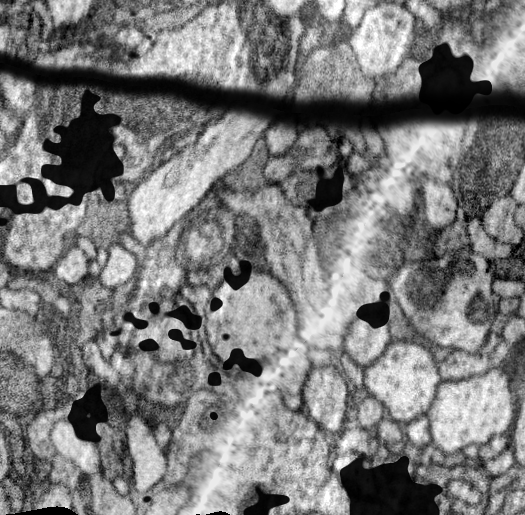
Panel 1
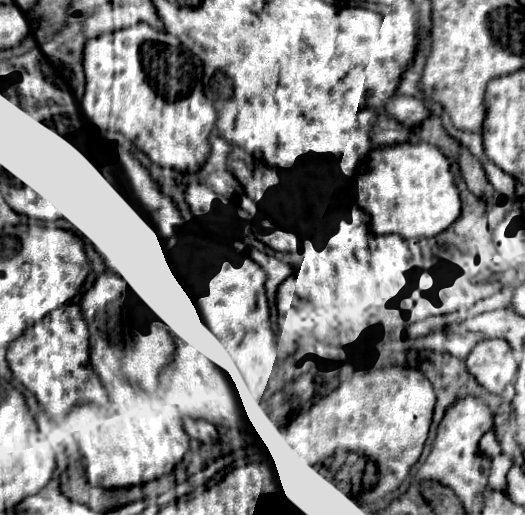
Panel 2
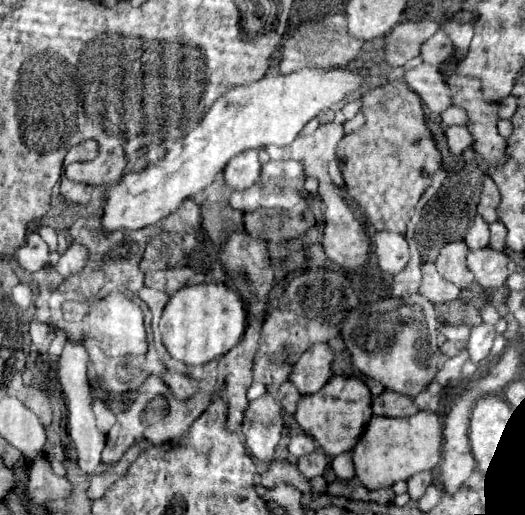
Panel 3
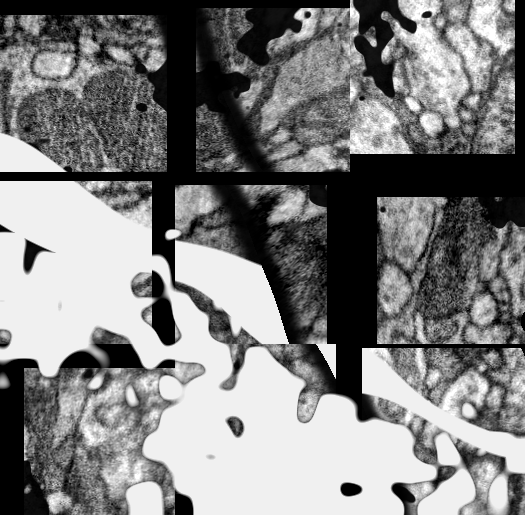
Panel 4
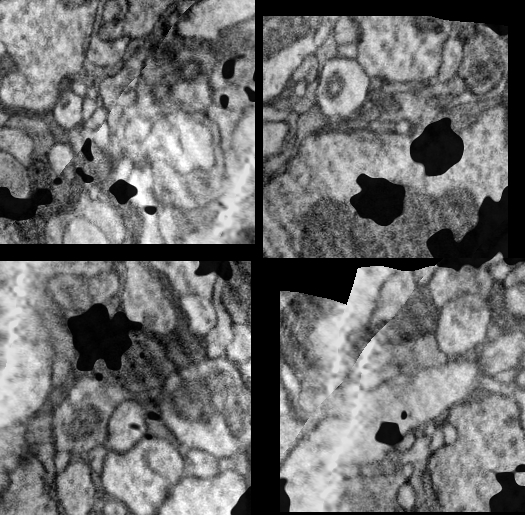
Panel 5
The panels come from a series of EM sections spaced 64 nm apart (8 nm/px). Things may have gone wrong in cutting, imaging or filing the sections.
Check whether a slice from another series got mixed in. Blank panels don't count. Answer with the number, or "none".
2

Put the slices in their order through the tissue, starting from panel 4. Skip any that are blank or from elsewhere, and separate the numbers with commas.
4, 1, 3, 5

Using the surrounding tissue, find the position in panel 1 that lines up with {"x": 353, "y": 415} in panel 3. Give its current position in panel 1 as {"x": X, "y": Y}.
{"x": 419, "y": 381}

